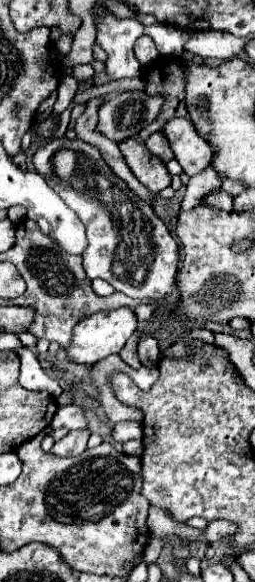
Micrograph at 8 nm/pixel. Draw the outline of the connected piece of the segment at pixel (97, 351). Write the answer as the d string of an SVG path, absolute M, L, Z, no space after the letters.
M116 308L116 310L110 310L110 312L96 312L92 316L82 318L74 326L70 346L66 348L66 356L74 364L94 366L98 360L102 360L110 354L118 354L122 350L122 346L126 344L126 340L132 336L134 330L136 330L136 314L130 308Z

